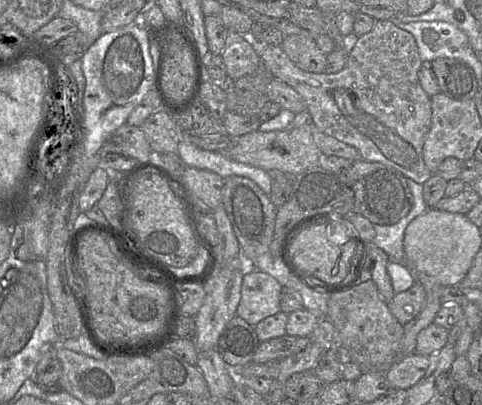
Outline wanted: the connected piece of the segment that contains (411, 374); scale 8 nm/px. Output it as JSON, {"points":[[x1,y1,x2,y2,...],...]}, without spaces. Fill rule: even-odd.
{"points":[[414,352,399,359,386,373,389,388,409,389,425,374,429,365,429,356]]}

